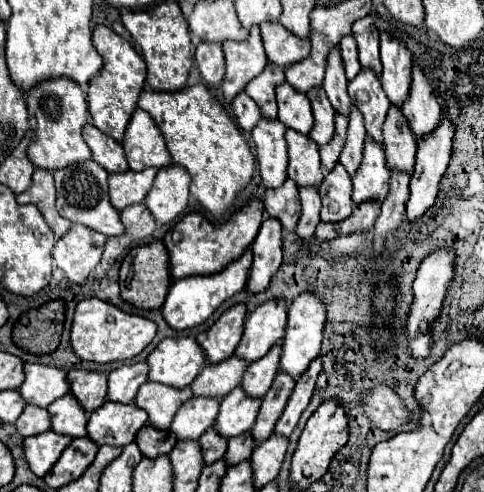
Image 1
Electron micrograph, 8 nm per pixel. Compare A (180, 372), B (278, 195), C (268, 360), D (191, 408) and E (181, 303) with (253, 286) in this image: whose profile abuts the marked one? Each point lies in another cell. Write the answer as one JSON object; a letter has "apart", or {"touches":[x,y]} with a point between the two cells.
{"A":"apart","B":{"touches":[276,219]},"C":"apart","D":"apart","E":{"touches":[249,267]}}

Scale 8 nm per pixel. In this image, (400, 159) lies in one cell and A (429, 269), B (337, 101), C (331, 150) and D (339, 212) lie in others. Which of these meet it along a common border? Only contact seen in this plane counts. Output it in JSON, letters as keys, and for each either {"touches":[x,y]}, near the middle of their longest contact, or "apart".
{"A":"apart","B":"apart","C":"apart","D":"apart"}

